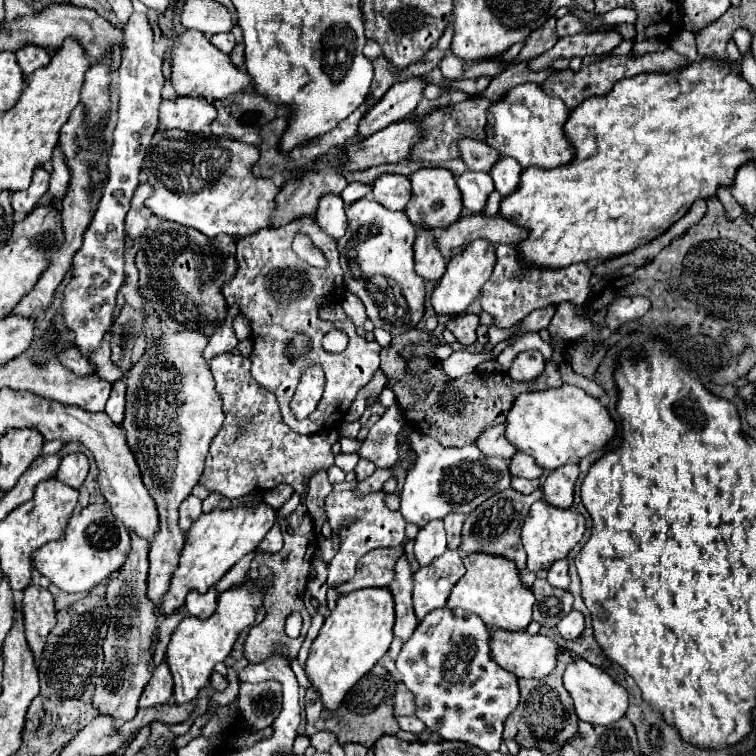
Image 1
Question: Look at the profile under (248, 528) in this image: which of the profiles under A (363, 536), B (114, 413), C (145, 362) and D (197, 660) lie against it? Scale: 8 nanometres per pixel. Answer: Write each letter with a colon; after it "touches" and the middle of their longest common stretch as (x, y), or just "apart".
A: apart
B: apart
C: touches (173, 575)
D: touches (198, 591)

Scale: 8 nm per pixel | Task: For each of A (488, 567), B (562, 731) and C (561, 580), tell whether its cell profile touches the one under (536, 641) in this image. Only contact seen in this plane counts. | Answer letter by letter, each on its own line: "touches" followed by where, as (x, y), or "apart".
A: touches (508, 629)
B: touches (545, 675)
C: apart

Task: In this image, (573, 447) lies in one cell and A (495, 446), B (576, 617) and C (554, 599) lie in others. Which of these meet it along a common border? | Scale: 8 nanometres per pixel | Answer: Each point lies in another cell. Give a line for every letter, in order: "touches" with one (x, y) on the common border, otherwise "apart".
A: touches (509, 442)
B: apart
C: apart

